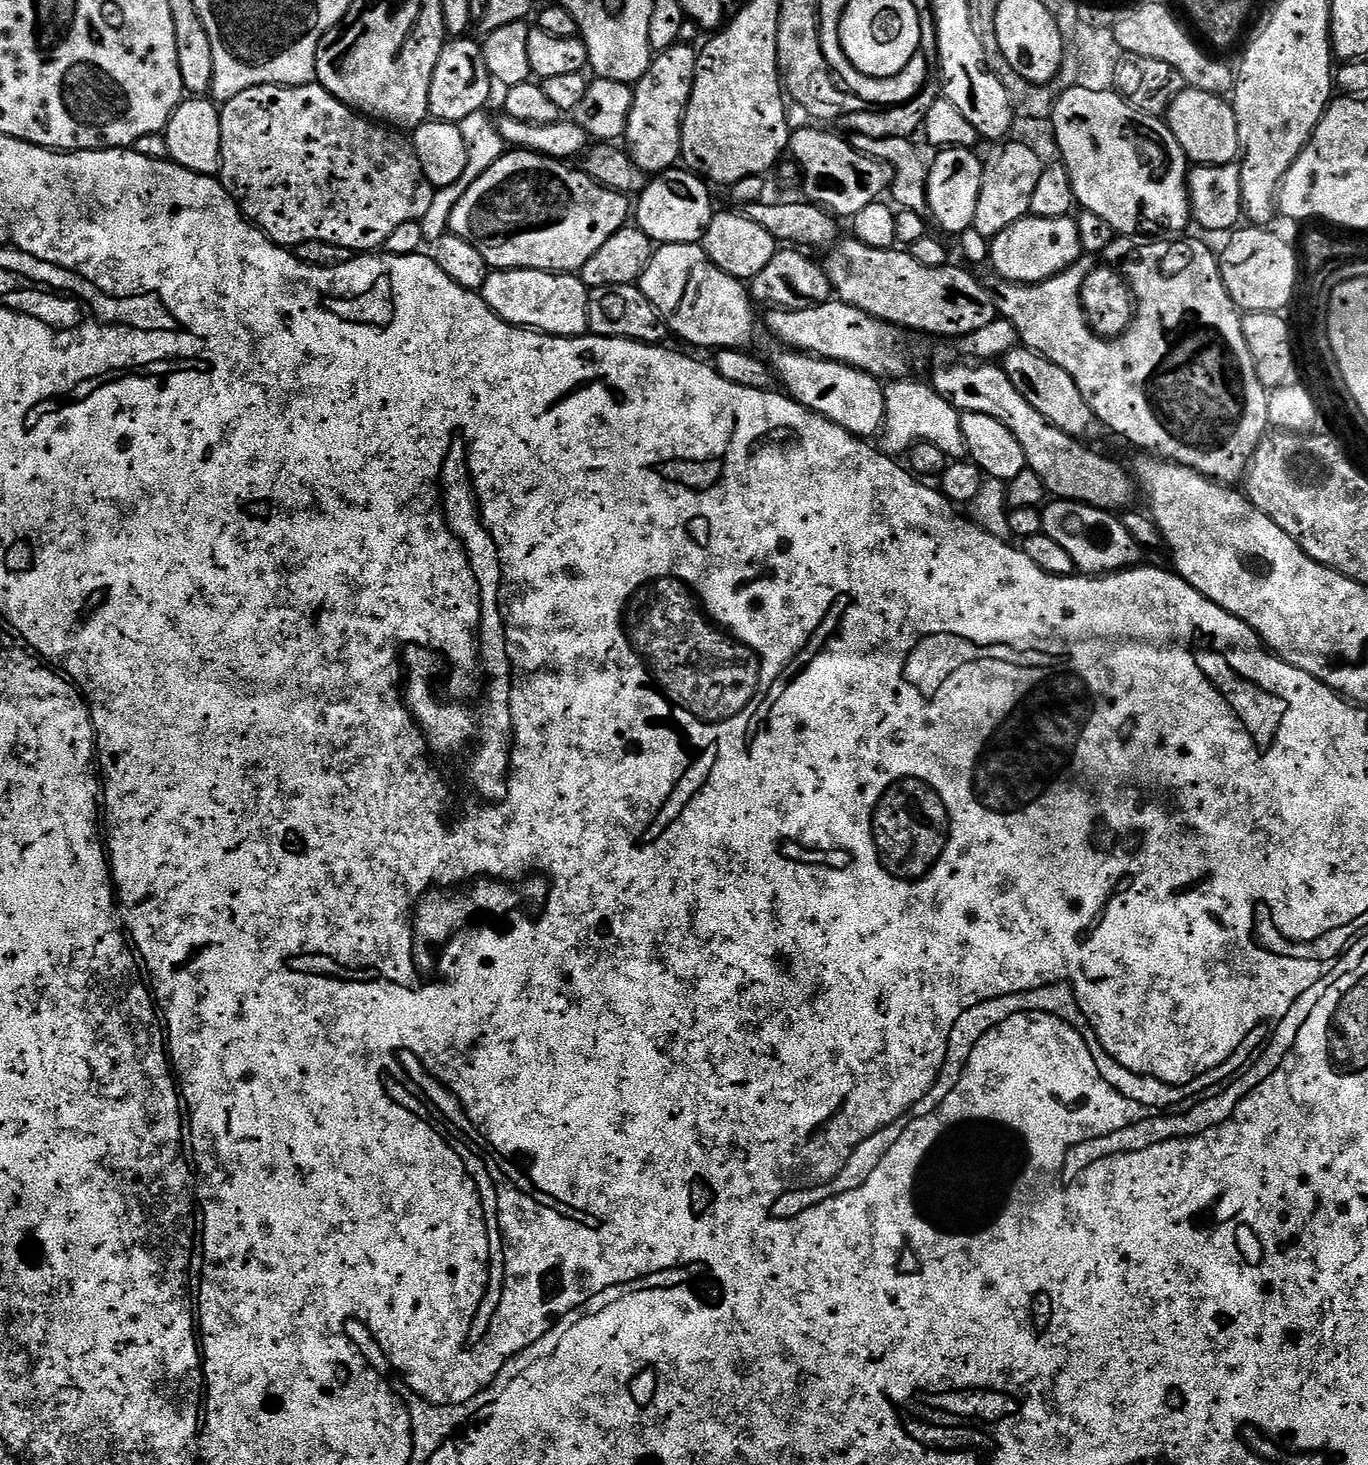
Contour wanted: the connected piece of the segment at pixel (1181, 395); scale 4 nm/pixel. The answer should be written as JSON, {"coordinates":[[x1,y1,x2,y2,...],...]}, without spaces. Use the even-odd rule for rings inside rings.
{"coordinates":[[1118,238,1112,243,1110,256,1120,263,1118,271,1127,281,1134,297,1132,323,1125,329,1123,335,1115,339,1105,339,1092,331,1088,325,1088,316,1080,302,1083,282,1094,269,1093,257,1087,254,1081,255,1080,259,1074,261,1065,272,1059,272,1056,276,1037,284,1014,284,1010,280,992,278,992,281,987,281,986,287,990,294,990,302,994,302,997,313,1003,319,1010,321,1014,330,1020,335,1020,344,1029,348,1031,352,1036,352,1039,356,1044,356,1050,362,1054,362,1054,366,1062,366,1062,370,1066,370,1066,374,1070,374,1070,378,1074,378,1078,390,1082,390,1082,398,1086,398,1090,410,1094,410,1094,414,1107,431,1109,428,1110,431,1117,432,1122,439,1129,440,1134,447,1140,448,1136,450,1141,453,1151,454,1159,459,1186,466,1210,480,1215,480,1218,484,1236,486,1239,485,1239,480,1241,483,1245,479,1254,450,1262,443,1269,431,1269,389,1264,388,1262,382,1258,382,1258,374,1254,370,1254,358,1250,358,1250,350,1246,346,1246,338,1242,334,1242,316,1222,282,1217,253,1211,252,1200,240,1184,239,1188,238,1156,238,1151,242,1144,242,1148,244,1136,244,1140,242,1132,238]]}

